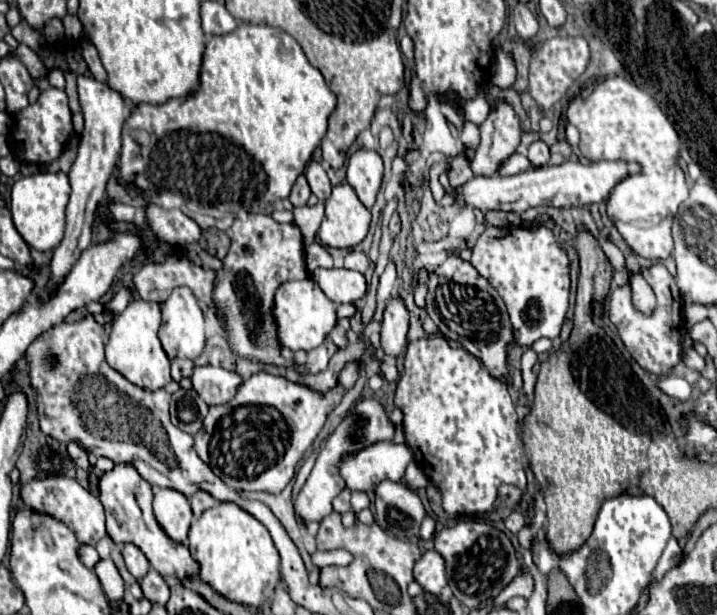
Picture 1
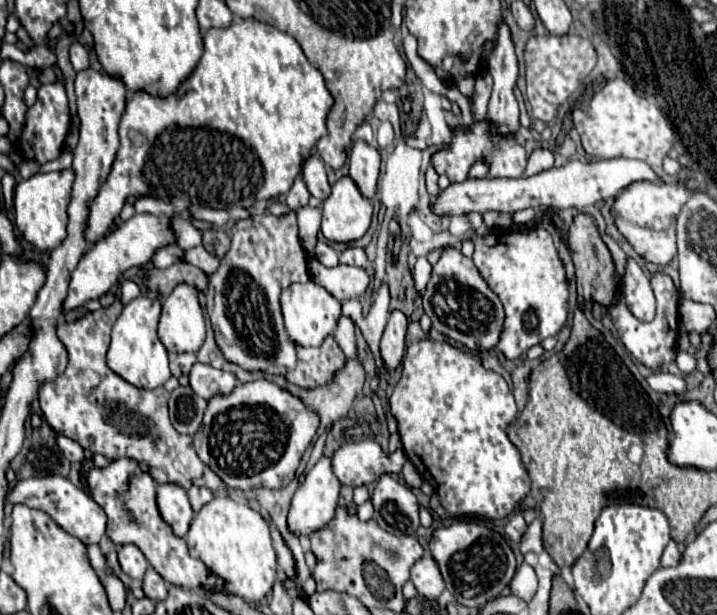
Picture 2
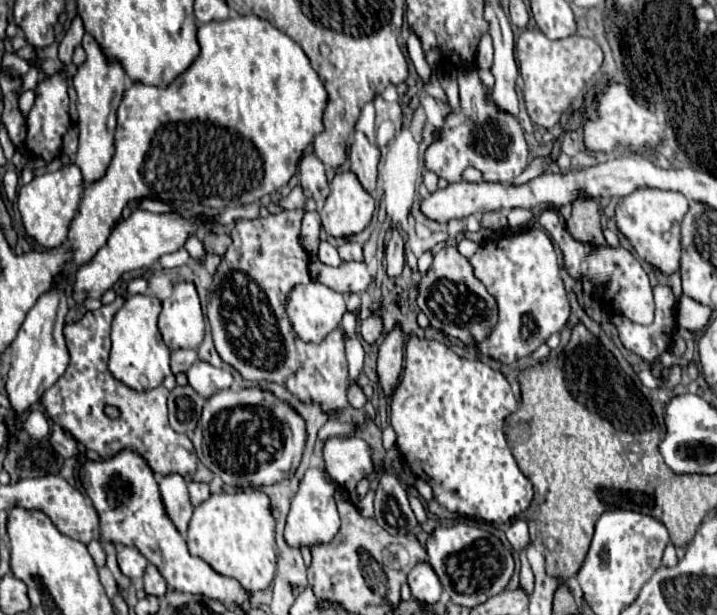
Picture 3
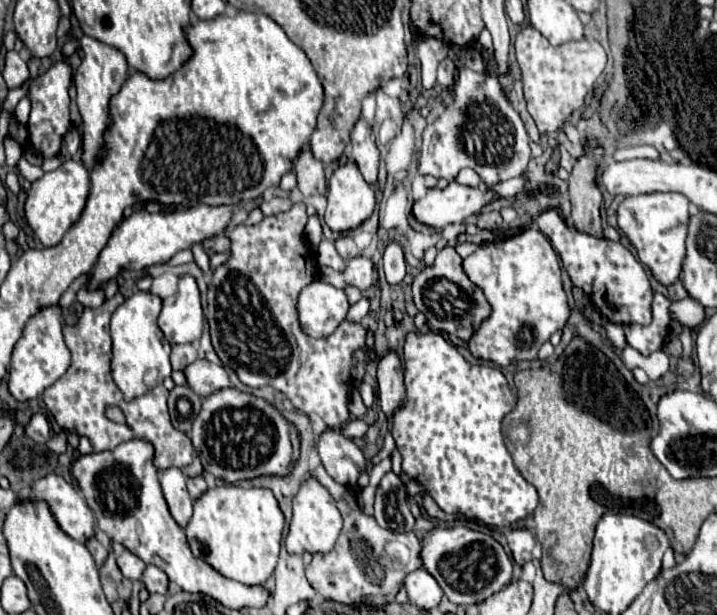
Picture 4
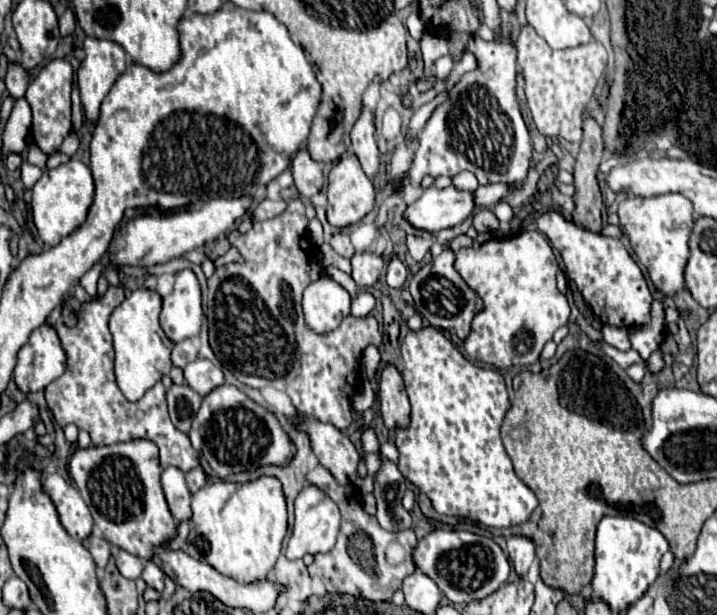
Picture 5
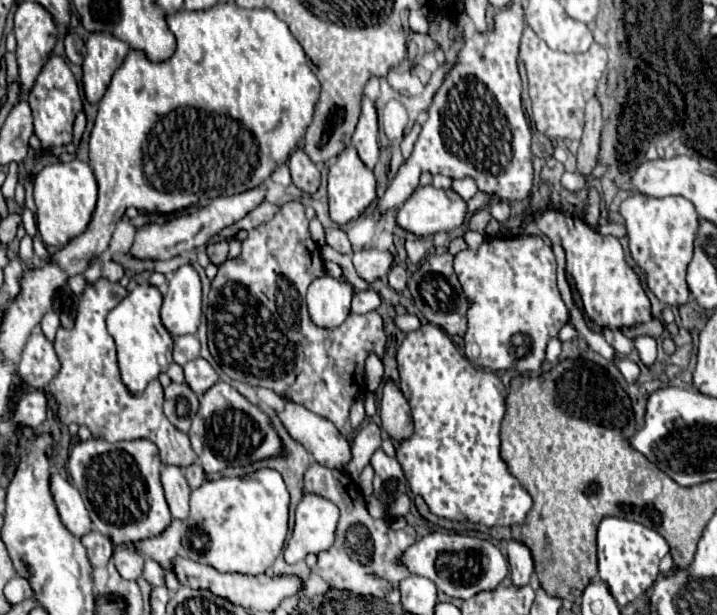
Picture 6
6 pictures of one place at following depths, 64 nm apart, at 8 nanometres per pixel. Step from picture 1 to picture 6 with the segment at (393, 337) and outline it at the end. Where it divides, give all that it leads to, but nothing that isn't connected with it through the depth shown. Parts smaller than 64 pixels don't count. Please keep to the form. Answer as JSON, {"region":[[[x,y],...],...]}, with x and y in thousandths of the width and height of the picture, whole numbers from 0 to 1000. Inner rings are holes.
{"region":[[[547,618],[536,621],[533,650],[530,650],[530,680],[536,699],[544,706],[547,715],[558,719],[575,709],[575,673],[572,657],[563,647],[558,628]]]}

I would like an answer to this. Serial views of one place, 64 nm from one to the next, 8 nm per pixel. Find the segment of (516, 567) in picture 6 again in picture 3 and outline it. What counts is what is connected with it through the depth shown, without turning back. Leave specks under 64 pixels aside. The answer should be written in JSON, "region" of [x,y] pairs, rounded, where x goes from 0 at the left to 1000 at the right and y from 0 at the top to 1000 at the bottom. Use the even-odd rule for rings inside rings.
{"region":[[[720,842],[714,846],[711,859],[706,862],[706,875],[711,878],[711,885],[720,891],[720,894],[728,894],[739,885],[739,868],[736,868],[736,852],[734,846],[728,842]]]}

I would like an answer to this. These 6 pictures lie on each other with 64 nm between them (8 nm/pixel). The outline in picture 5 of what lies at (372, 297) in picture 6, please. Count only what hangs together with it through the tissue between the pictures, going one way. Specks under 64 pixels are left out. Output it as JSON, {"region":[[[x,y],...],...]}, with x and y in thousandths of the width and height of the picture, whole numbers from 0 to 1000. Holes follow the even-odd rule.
{"region":[[[502,475],[499,485],[491,488],[491,514],[513,514],[513,507],[522,501],[524,488],[516,475]]]}

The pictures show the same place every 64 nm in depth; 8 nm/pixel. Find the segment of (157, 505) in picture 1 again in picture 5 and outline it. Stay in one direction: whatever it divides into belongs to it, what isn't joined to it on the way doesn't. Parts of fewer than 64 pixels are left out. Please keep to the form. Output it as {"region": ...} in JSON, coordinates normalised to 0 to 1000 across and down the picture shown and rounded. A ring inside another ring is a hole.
{"region":[[[229,761],[226,764],[226,797],[234,816],[234,826],[240,833],[240,839],[245,842],[245,849],[257,849],[265,846],[268,829],[265,829],[265,797],[259,790],[257,780],[257,767],[251,761]]]}

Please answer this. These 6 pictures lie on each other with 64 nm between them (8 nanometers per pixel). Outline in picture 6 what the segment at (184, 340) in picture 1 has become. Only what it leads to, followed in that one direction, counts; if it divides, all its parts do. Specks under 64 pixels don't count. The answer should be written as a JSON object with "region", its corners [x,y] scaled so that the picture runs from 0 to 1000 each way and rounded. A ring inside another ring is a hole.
{"region":[[[268,433],[243,442],[226,494],[226,527],[237,546],[271,543],[282,514],[282,462]]]}

